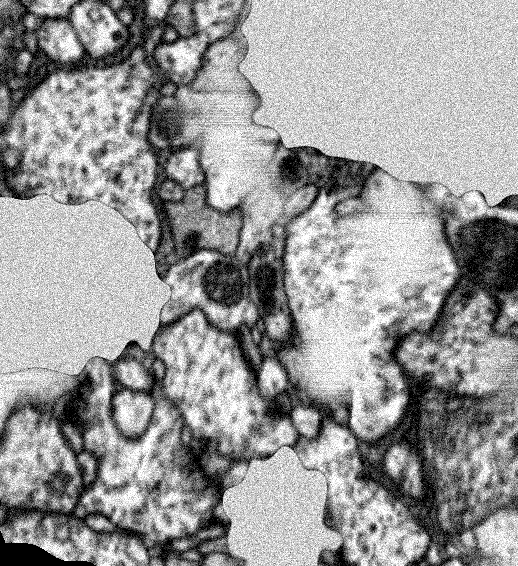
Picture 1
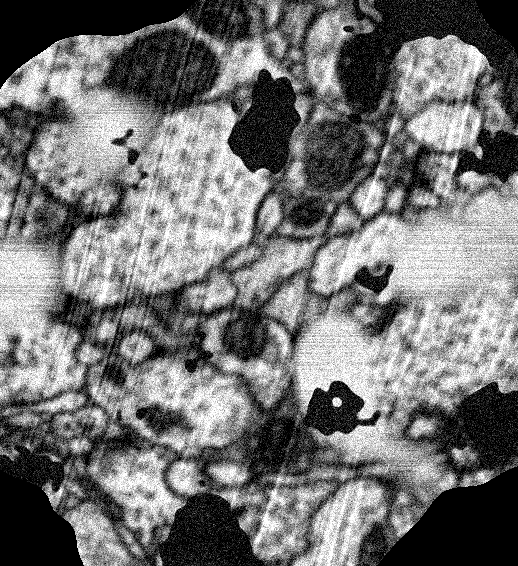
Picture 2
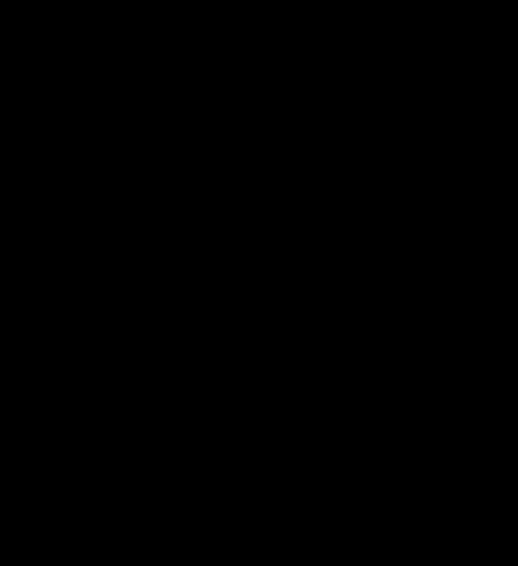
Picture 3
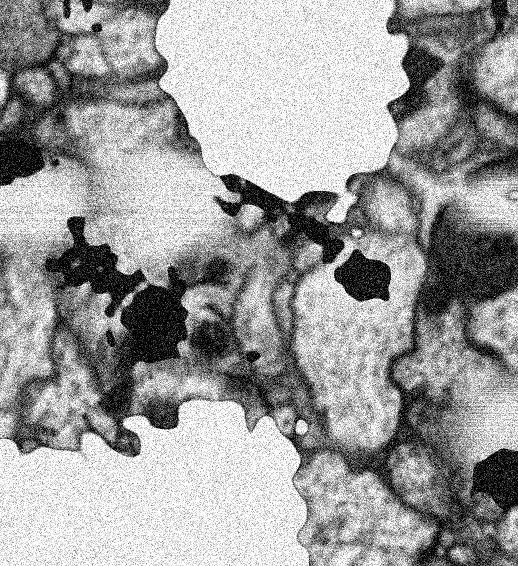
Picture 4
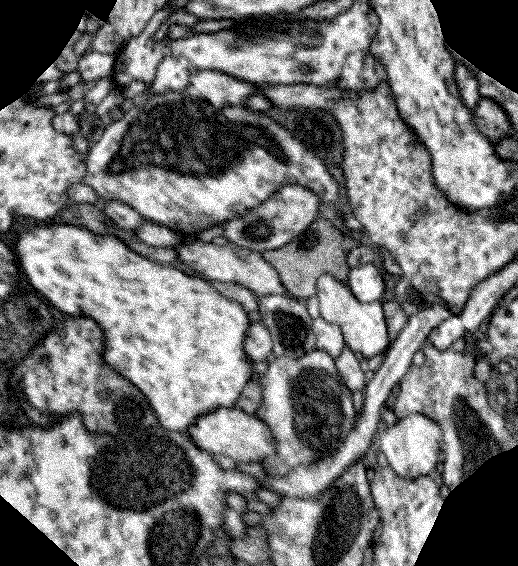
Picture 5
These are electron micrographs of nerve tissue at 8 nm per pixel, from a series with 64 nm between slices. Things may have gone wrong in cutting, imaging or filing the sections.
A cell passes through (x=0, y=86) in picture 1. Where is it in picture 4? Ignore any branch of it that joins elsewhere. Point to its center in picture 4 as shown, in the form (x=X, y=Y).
(x=12, y=116)

